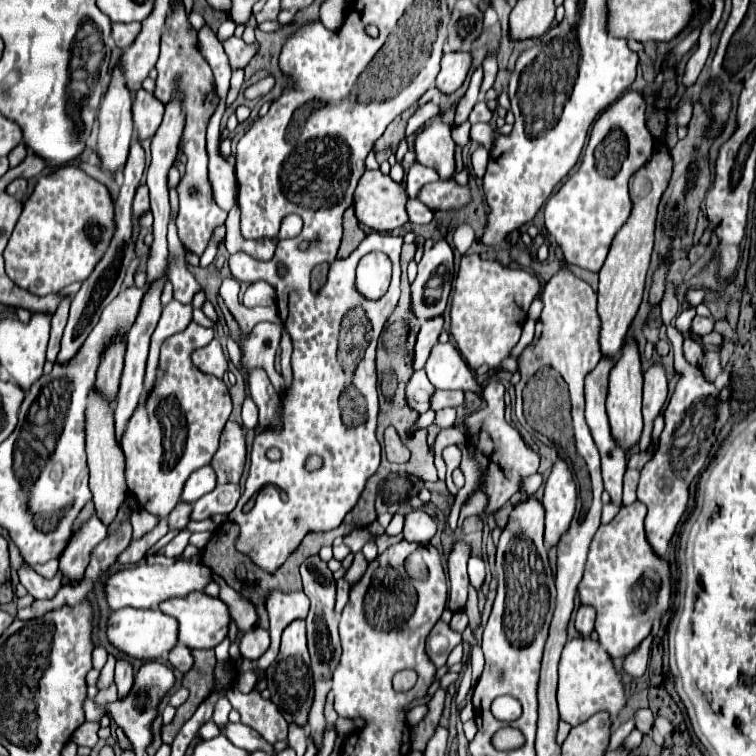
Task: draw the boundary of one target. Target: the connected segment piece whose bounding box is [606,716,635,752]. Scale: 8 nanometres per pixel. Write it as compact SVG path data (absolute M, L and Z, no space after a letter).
M631 716L628 721L621 724L612 734L610 737L610 742L607 747L607 751L615 750L624 740L625 738L631 733L631 731L635 729L635 720L634 717Z

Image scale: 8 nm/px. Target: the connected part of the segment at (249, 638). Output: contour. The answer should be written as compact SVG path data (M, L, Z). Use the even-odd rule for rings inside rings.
M251 629L239 643L241 655L247 659L259 659L269 647L269 633L263 629Z

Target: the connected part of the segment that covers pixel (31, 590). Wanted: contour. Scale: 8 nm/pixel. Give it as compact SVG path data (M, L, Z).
M23 567L19 571L19 579L21 579L21 585L27 589L27 593L33 599L51 599L61 589L63 575L59 570L56 576L49 581L49 579L43 579L41 575L37 575L35 571L31 571L31 567Z

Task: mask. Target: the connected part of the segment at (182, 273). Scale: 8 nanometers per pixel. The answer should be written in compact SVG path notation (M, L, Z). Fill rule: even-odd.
M171 189L169 195L171 201L171 219L169 219L169 253L171 253L171 265L169 265L169 281L173 285L173 299L181 303L191 303L195 293L201 291L201 285L195 281L195 277L185 267L185 247L179 239L175 219L179 210L178 193Z

